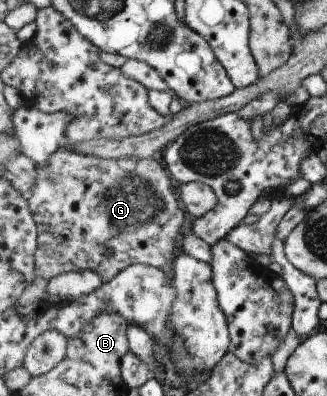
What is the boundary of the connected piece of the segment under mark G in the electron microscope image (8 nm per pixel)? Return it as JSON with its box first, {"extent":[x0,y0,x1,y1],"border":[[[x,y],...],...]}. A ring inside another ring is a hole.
{"extent":[28,146,182,283],"border":[[[62,146],[55,152],[46,166],[38,165],[37,171],[37,182],[33,188],[33,193],[28,198],[31,211],[35,214],[36,222],[39,223],[39,249],[35,258],[36,277],[50,281],[62,273],[92,269],[100,273],[103,282],[107,283],[128,266],[136,263],[156,268],[164,268],[166,264],[170,264],[170,260],[174,258],[174,250],[176,250],[176,236],[182,230],[182,206],[180,206],[180,202],[176,202],[176,192],[172,190],[172,178],[168,176],[166,168],[158,162],[158,156],[143,159],[124,155],[119,159],[103,159],[92,155],[81,155],[79,152],[72,151],[71,148],[68,149],[67,146]]]}

